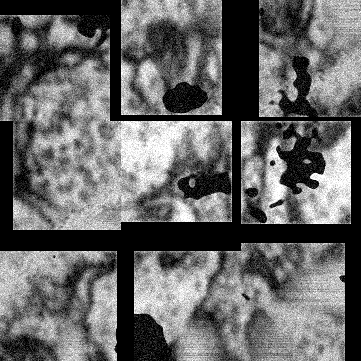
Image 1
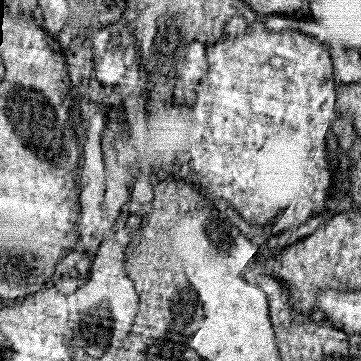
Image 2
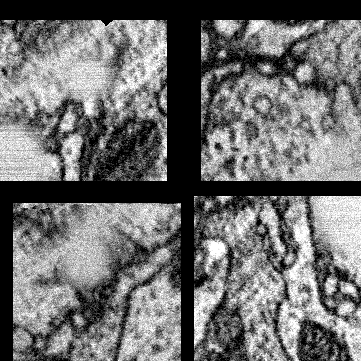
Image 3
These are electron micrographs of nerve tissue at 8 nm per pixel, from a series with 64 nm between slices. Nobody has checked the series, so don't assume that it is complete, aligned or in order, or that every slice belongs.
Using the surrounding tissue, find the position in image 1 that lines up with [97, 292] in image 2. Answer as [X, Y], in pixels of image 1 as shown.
[265, 301]

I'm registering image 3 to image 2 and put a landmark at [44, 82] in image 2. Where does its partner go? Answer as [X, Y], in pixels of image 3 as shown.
[119, 112]

